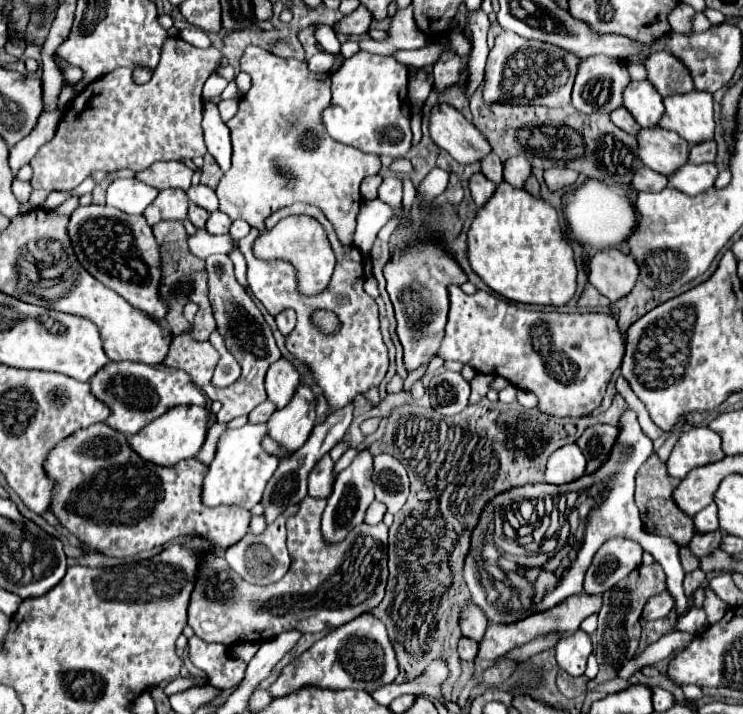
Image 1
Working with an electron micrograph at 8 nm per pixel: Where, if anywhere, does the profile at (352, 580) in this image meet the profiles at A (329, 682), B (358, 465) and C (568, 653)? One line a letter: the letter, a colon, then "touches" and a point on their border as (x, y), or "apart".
A: touches (352, 619)
B: touches (321, 532)
C: apart

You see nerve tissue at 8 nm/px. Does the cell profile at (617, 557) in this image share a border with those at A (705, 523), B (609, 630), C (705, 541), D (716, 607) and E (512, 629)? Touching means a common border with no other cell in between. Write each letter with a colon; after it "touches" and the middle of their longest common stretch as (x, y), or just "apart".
A: apart
B: touches (622, 579)
C: apart
D: apart
E: touches (592, 594)

